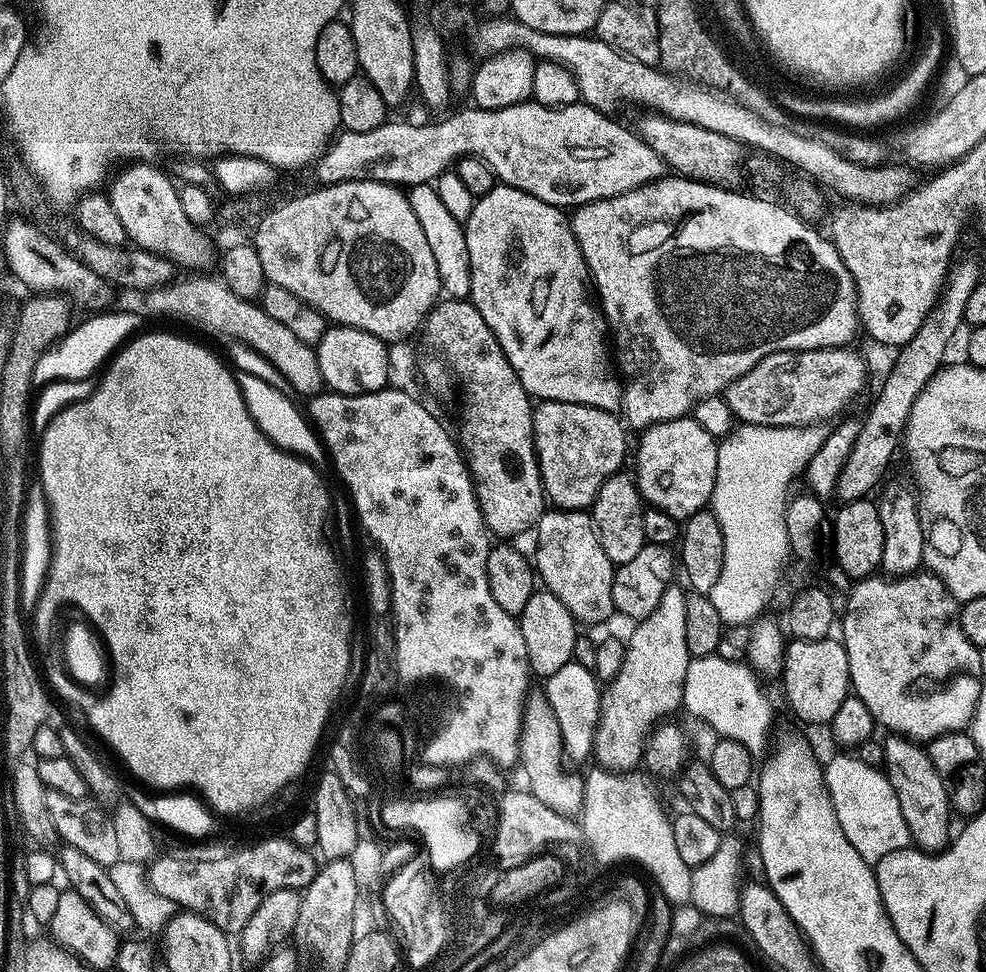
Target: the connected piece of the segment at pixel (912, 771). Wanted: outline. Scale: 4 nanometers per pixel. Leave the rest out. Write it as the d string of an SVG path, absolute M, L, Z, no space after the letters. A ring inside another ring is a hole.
M888 734L883 737L884 762L882 771L887 776L890 786L894 786L894 794L898 794L898 806L902 806L902 816L912 834L912 844L930 853L941 851L949 843L948 812L950 813L950 788L945 777L934 770L934 762L930 762L930 754L923 743L909 740L907 736Z

